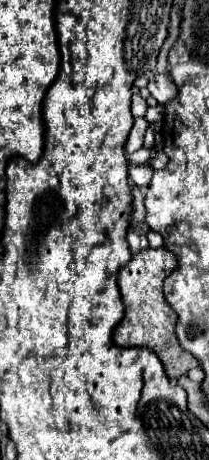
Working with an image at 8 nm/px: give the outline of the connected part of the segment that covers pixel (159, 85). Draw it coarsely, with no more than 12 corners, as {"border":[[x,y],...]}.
{"border":[[155,73],[147,89],[165,105],[177,95],[169,75]]}

